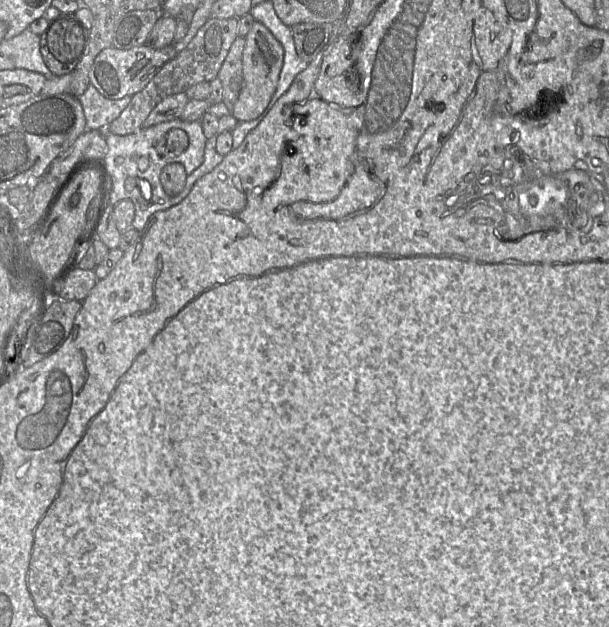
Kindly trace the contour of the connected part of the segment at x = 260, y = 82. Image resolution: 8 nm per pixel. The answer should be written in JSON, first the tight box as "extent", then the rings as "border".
{"extent":[232,21,284,122],"border":[[[256,21],[245,39],[242,87],[232,110],[232,115],[239,122],[254,120],[266,110],[277,89],[284,65],[284,48],[265,25]]]}

